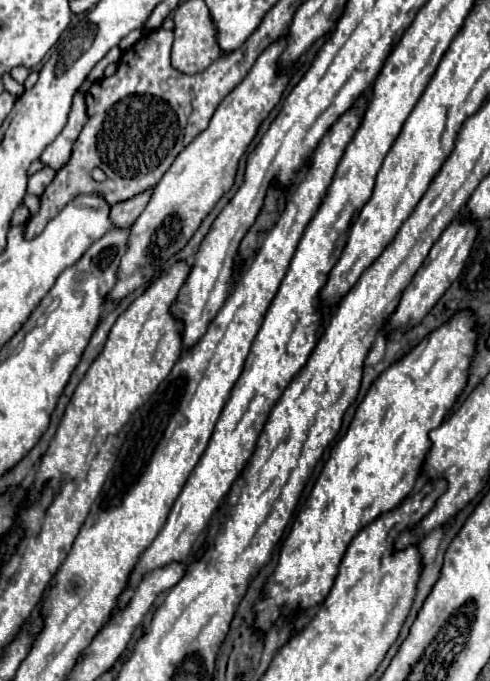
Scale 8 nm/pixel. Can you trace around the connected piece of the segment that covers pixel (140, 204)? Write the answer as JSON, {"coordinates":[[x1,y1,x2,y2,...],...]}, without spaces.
{"coordinates":[[154,188,144,190,142,194,136,194,134,198,128,198,128,200,124,200,124,202,114,204,114,206,112,206,112,212,110,212,112,224,114,224,114,226,120,226,120,228,132,226,132,224,138,220,138,216,142,214,142,210,146,208,146,204,150,202,152,190,154,190]]}

